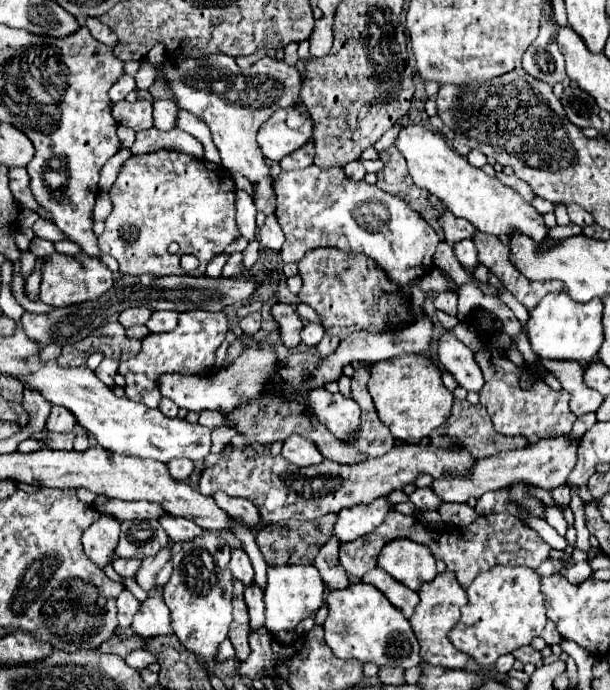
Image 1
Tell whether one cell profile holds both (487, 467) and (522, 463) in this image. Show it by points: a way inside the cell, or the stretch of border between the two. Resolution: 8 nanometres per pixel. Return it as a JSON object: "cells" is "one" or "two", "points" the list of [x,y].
{"cells":"one","points":[[498,474],[520,469]]}

